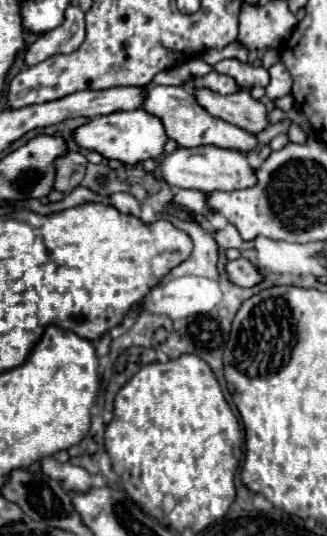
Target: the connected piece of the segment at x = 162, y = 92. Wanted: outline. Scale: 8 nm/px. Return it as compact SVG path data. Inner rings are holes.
M150 84L144 94L144 106L148 114L162 120L166 136L176 140L182 148L196 148L196 146L218 146L218 148L234 148L234 150L252 150L256 146L256 138L244 132L238 126L232 126L220 118L210 116L202 106L196 104L190 88L176 88L176 86L156 86Z

